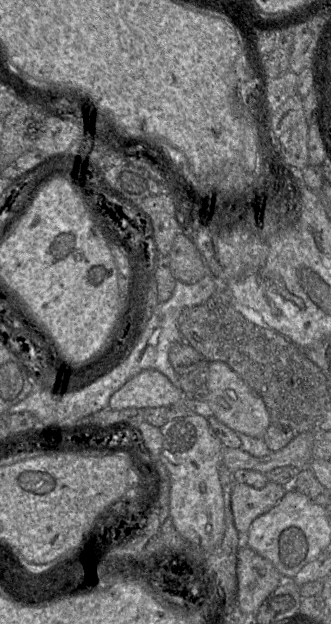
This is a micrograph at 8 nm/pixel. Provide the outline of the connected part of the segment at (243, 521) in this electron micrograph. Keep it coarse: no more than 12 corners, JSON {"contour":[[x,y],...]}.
{"contour":[[236,483],[231,510],[237,531],[274,507],[287,488]]}

